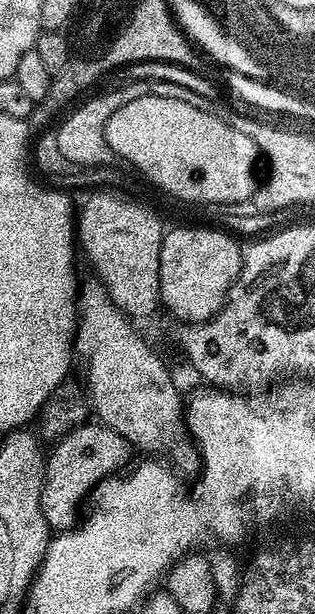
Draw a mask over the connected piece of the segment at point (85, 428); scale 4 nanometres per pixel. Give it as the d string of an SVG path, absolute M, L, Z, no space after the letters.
M100 423L79 425L54 445L57 446L54 447L53 454L50 452L45 462L41 510L50 530L68 531L78 524L77 512L80 511L84 501L86 504L87 498L97 488L98 483L114 476L130 464L131 446L123 439L123 435Z

